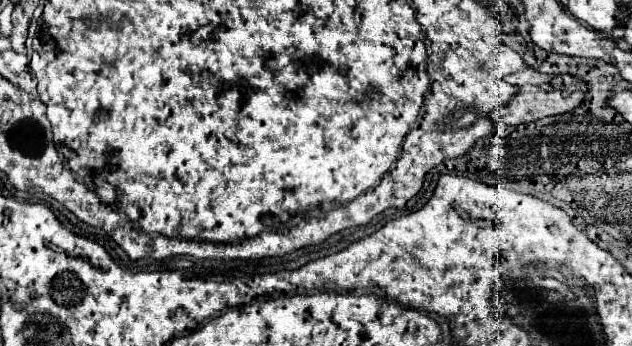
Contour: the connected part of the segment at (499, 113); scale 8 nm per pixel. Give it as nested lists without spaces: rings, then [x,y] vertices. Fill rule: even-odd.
[[[531,68],[509,74],[509,76],[505,76],[505,80],[507,80],[507,84],[515,84],[519,88],[519,92],[515,98],[511,98],[507,104],[503,104],[503,108],[497,108],[491,112],[493,124],[501,124],[501,126],[517,126],[517,124],[535,122],[545,116],[571,112],[573,108],[577,108],[583,102],[583,96],[587,92],[587,84],[571,78],[569,74],[551,76],[551,74],[535,72]]]

